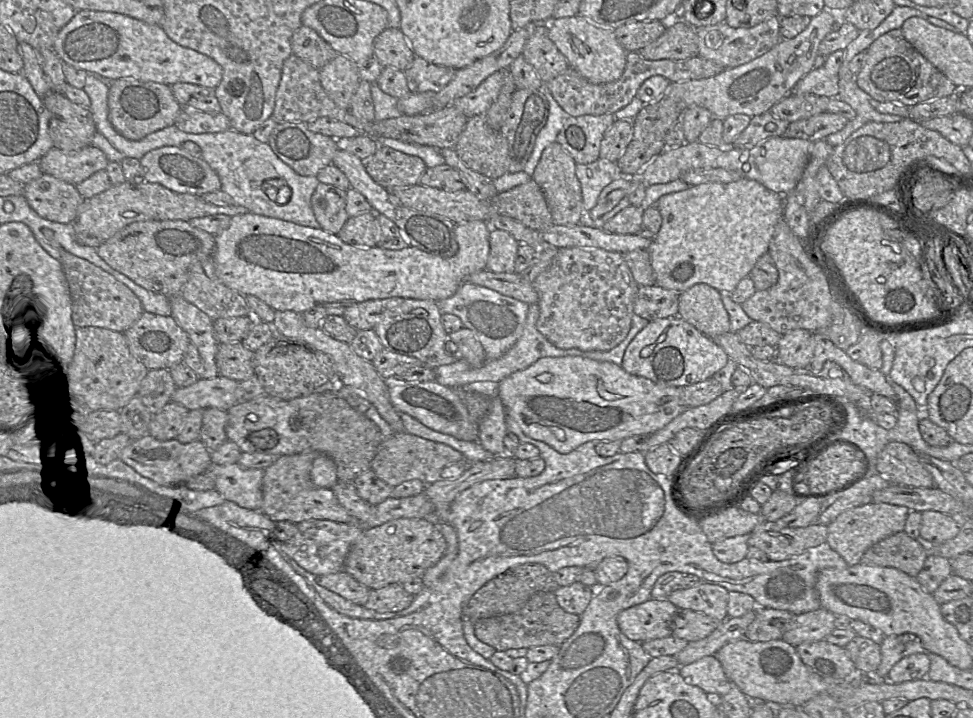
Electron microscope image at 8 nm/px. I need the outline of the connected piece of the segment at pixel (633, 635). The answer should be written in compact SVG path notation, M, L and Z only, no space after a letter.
M649 599L621 611L617 623L627 638L643 643L670 636L671 621L677 611L678 608L667 599Z

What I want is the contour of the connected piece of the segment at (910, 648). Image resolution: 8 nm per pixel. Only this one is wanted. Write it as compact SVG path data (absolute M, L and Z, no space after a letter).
M914 634L885 637L880 644L881 663L873 674L875 679L887 680L891 668L902 658L925 652L921 640Z

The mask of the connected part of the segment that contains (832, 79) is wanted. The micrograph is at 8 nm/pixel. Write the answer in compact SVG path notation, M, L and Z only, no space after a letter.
M836 50L825 57L824 64L812 69L798 81L793 94L814 94L824 97L838 97L839 69L844 59L844 50Z

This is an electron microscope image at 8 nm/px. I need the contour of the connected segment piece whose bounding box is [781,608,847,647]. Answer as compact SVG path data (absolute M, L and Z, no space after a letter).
M819 608L795 615L781 639L795 647L805 642L820 641L846 622L833 613Z

